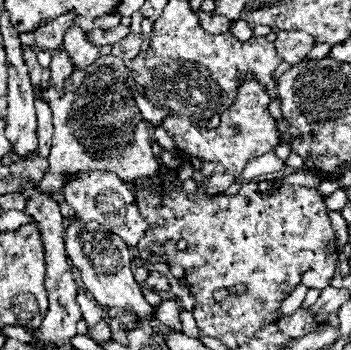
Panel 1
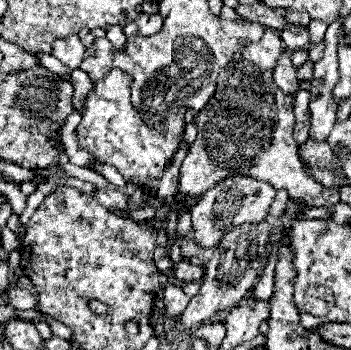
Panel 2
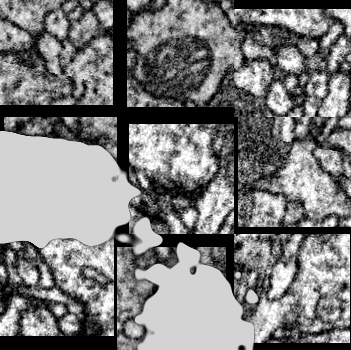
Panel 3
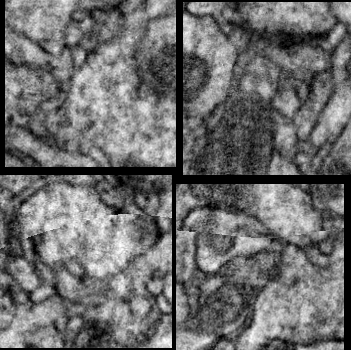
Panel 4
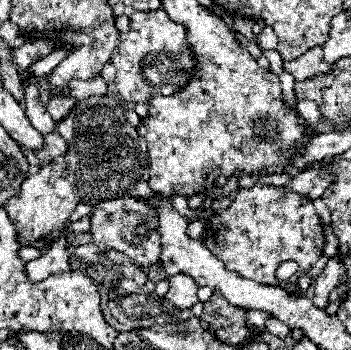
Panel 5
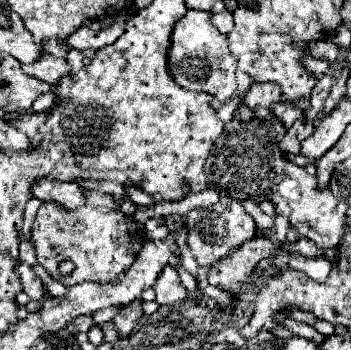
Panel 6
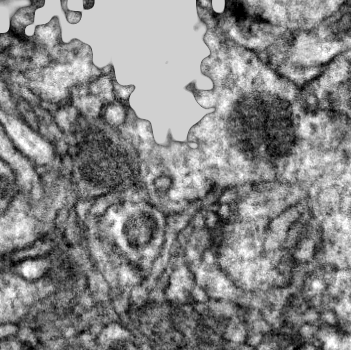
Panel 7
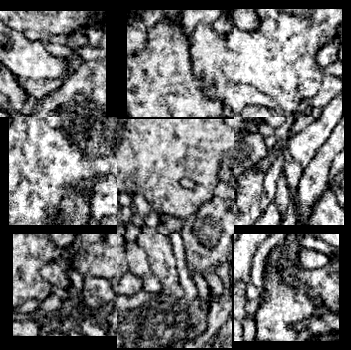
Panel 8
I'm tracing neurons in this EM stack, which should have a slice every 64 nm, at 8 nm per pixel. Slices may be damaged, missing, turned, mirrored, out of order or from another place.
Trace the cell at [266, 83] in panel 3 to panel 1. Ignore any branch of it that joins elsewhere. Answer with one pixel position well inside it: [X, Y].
[82, 54]

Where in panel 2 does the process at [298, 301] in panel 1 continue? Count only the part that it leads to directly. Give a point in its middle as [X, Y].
[59, 330]

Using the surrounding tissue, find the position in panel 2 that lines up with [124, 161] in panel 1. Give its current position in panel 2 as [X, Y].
[218, 156]

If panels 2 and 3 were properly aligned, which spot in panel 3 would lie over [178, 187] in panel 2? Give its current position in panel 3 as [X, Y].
[201, 209]

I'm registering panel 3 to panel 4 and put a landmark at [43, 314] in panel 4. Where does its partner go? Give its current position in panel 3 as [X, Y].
[43, 307]

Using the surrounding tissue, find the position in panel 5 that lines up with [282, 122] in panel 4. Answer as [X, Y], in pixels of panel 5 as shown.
[63, 118]

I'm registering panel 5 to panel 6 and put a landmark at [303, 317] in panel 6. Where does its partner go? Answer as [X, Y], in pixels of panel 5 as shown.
[47, 317]

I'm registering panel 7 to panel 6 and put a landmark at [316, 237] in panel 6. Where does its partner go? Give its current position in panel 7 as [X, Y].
[34, 237]

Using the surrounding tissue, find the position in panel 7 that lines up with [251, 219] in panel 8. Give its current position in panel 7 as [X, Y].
[92, 228]

